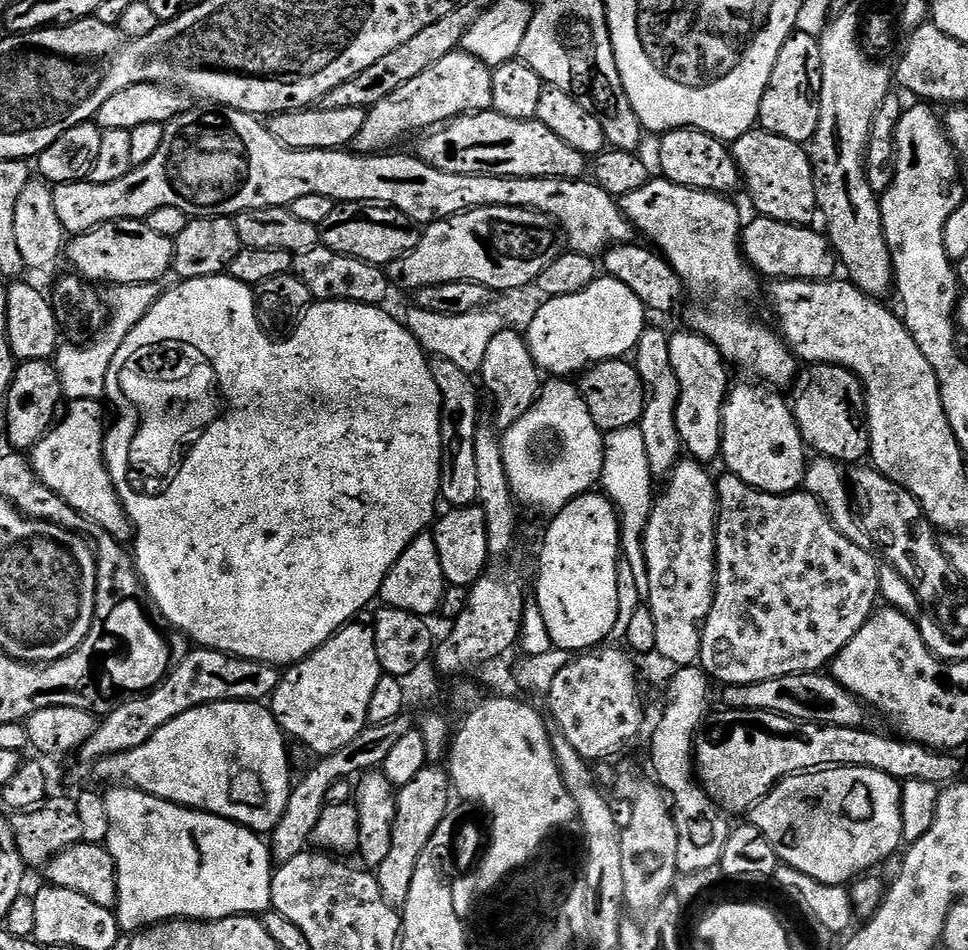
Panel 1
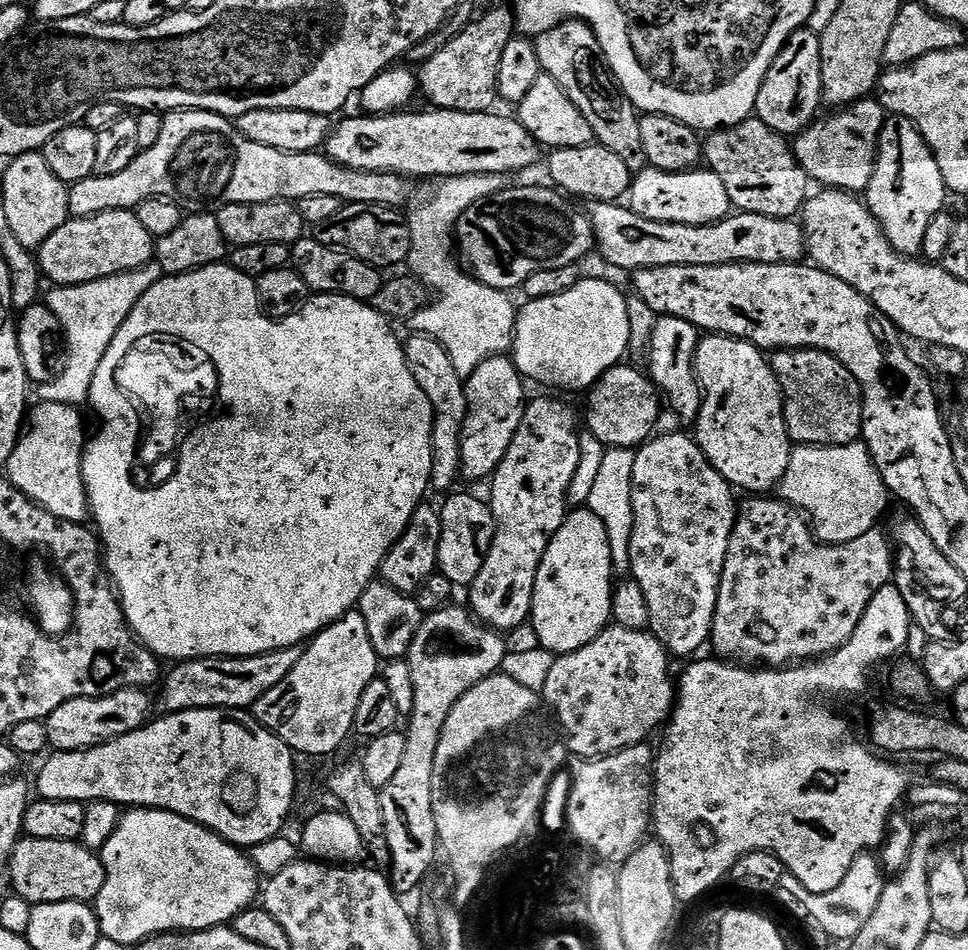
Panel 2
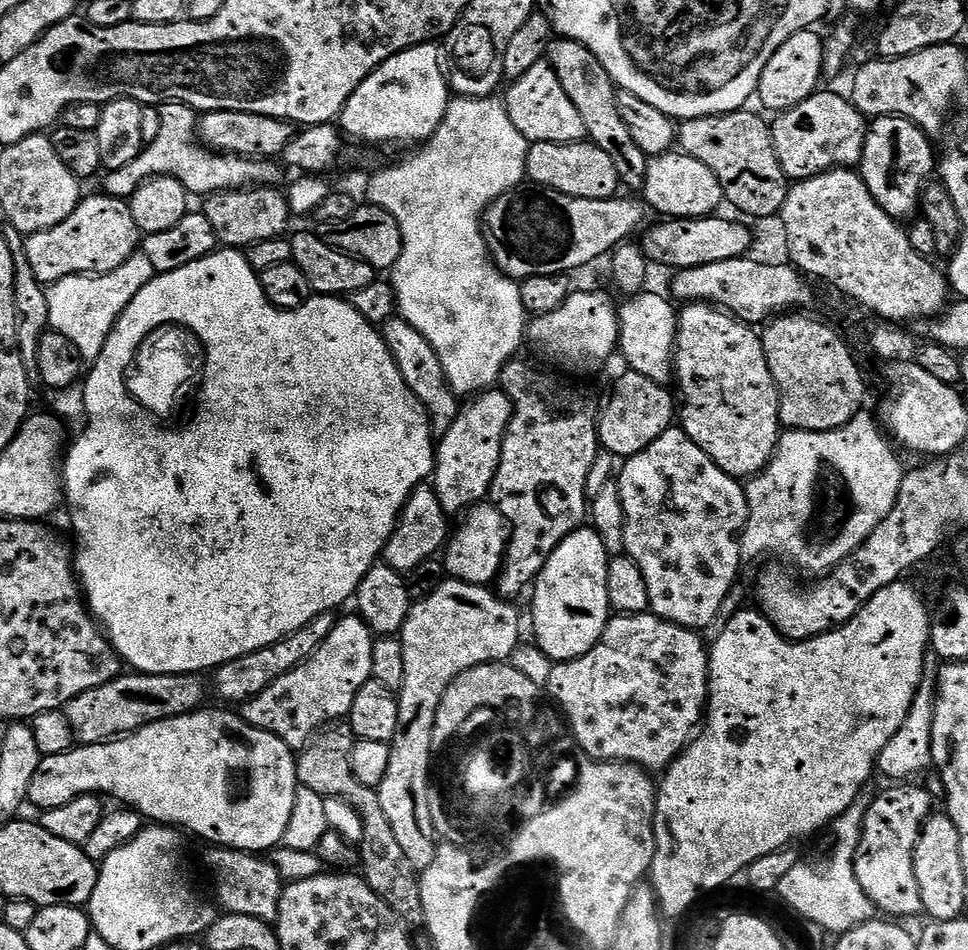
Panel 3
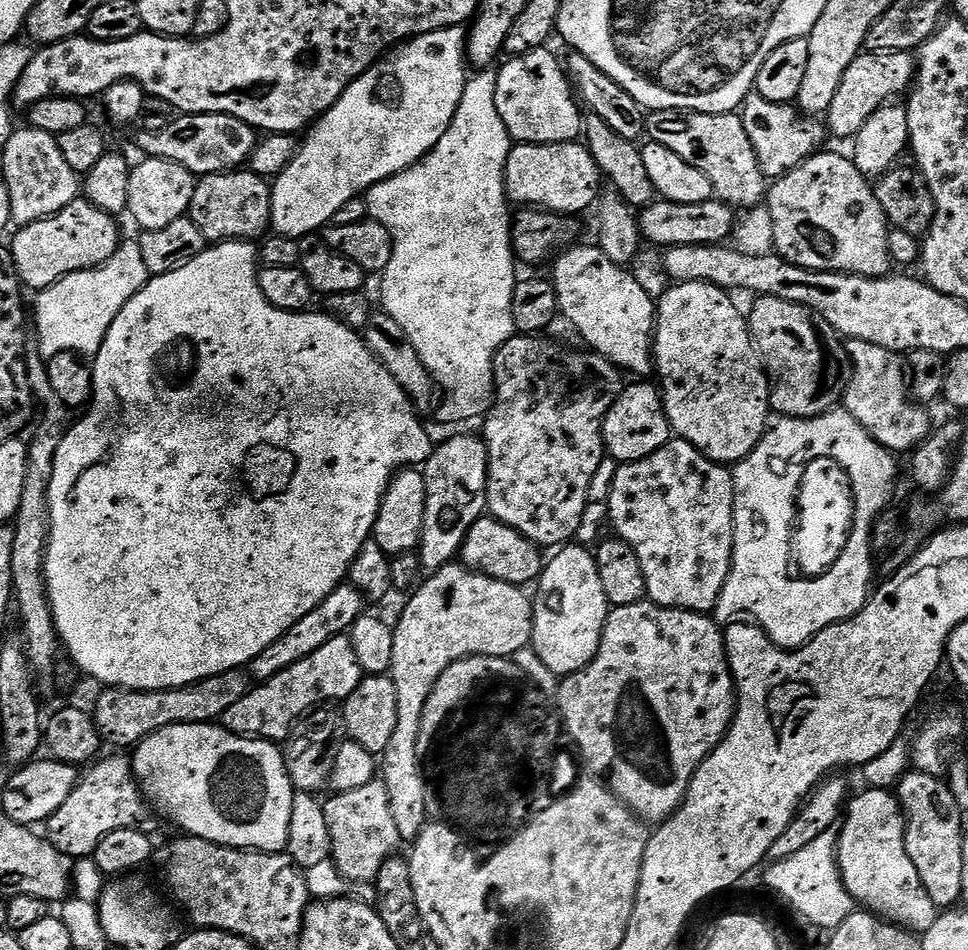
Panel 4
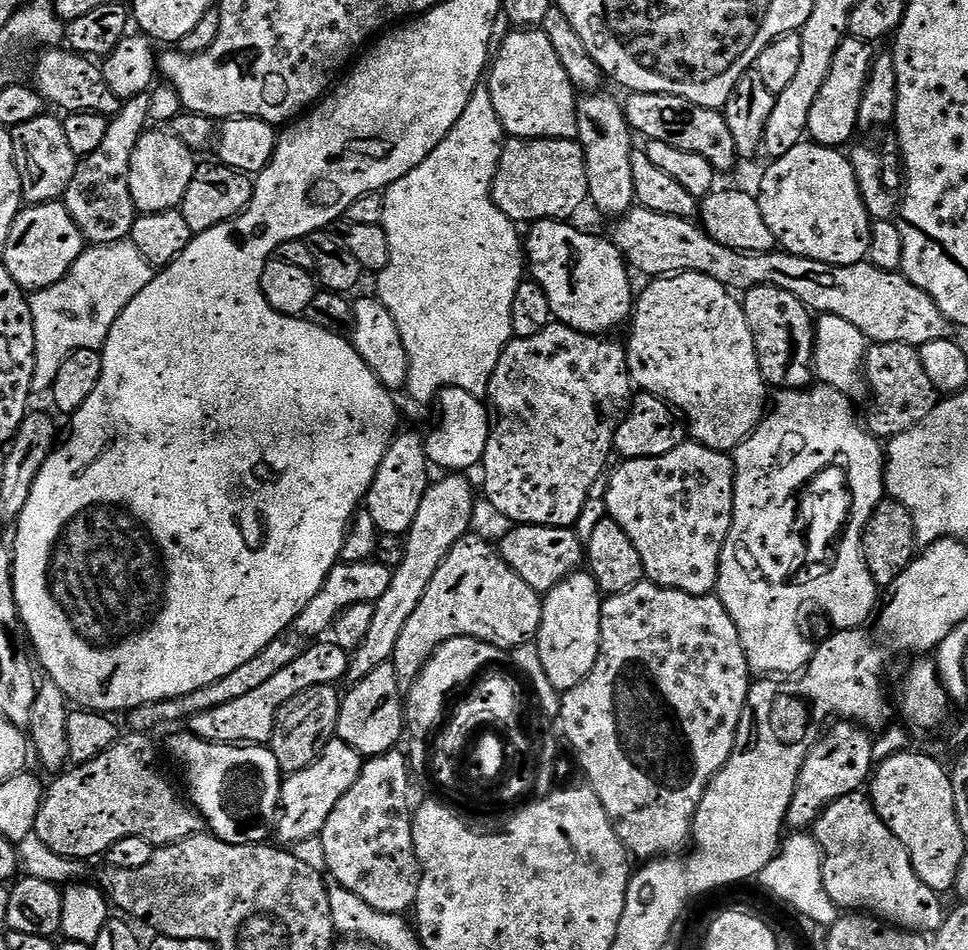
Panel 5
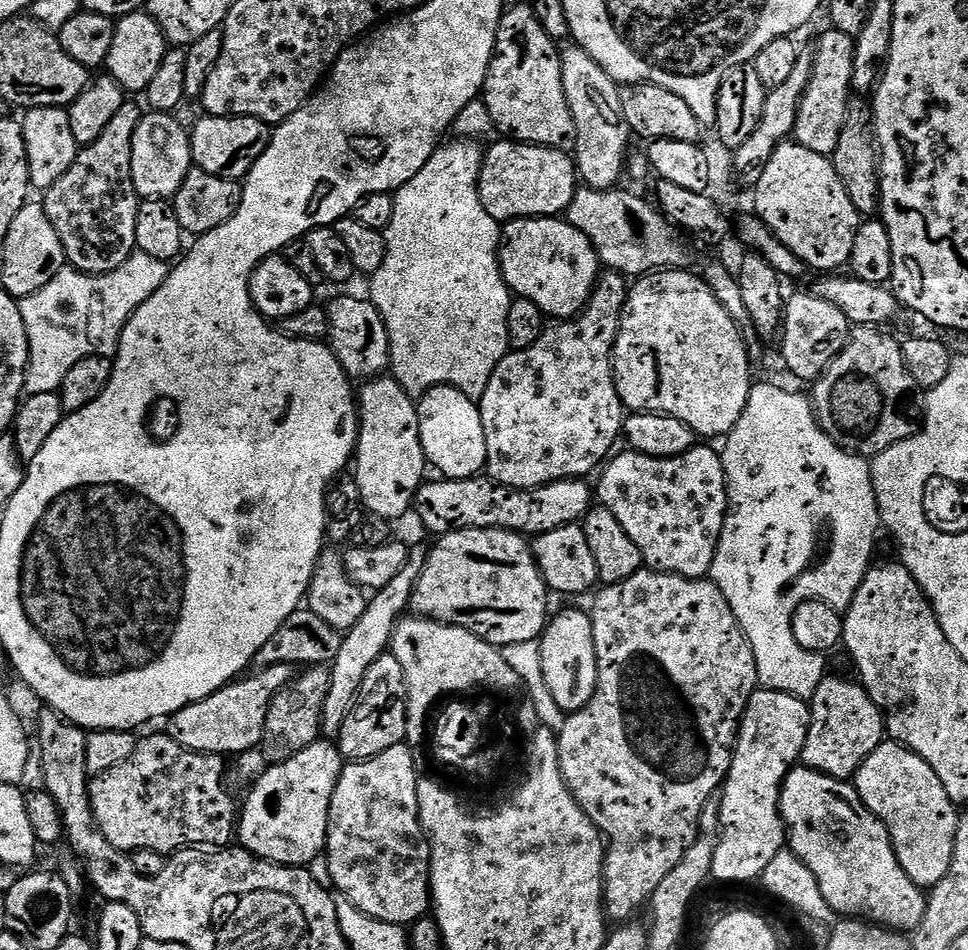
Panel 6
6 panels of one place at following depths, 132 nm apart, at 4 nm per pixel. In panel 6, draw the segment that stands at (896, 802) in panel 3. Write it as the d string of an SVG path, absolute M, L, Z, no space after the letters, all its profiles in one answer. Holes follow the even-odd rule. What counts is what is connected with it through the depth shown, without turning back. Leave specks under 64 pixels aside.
M793 767L780 791L780 818L786 829L787 847L812 871L826 902L837 914L881 925L893 932L915 932L926 914L928 902L925 893L906 874L906 870L902 870L886 826L868 811L849 781L835 780L812 768Z

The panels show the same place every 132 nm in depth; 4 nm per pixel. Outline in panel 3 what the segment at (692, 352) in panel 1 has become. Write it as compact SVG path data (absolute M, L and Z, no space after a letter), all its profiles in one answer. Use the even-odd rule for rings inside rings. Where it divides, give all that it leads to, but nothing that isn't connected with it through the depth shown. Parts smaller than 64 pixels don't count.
M645 290L638 296L625 299L618 308L620 317L620 342L618 345L619 355L624 355L624 360L633 372L641 372L650 382L668 386L674 380L674 357L676 355L676 322L678 319L678 308L667 295L659 296L653 290Z

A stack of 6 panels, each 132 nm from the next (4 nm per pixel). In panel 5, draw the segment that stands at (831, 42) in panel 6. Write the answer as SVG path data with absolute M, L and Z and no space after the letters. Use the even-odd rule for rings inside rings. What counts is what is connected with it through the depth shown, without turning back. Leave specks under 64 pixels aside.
M851 38L844 39L844 41L841 42L841 44L838 46L838 50L834 54L834 62L830 66L830 74L826 74L826 82L822 82L822 90L818 90L818 98L814 98L814 106L810 106L810 122L808 123L807 135L810 137L811 143L821 144L827 148L835 148L837 150L840 150L845 147L843 144L846 143L852 135L857 135L858 125L856 123L856 119L858 118L858 110L862 106L862 94L864 93L864 85L868 83L868 74L870 71L870 56L868 60L868 52L864 48L867 47L858 46L857 41Z

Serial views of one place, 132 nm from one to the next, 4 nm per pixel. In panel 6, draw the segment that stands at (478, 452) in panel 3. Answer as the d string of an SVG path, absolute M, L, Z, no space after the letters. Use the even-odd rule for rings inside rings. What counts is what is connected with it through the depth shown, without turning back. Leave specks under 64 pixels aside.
M413 547L409 551L406 566L402 566L402 571L387 586L378 589L375 595L369 599L366 614L362 614L358 626L343 633L342 650L338 650L338 658L334 658L330 665L332 670L330 694L326 694L326 702L322 706L320 731L325 737L339 737L342 722L346 722L350 710L356 705L356 695L360 693L360 687L366 678L366 670L370 670L370 666L374 666L377 658L389 651L394 630L405 613L409 611L416 583L424 572L424 564L428 560L428 553L427 547Z

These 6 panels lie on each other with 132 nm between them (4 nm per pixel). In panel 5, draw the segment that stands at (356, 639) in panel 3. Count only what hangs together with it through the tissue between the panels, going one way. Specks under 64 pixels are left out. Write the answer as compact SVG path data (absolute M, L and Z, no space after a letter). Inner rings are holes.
M316 642L313 646L305 647L298 658L294 658L294 662L290 662L290 666L285 666L283 670L278 670L278 674L274 674L274 678L269 678L267 682L262 682L262 686L250 690L250 694L244 695L242 698L236 699L235 702L226 702L226 706L218 706L214 710L206 710L202 714L194 714L186 724L187 731L193 736L209 740L215 744L262 744L267 745L272 739L272 731L276 725L276 715L281 712L284 705L289 704L294 698L294 694L298 694L302 690L310 690L310 686L322 686L323 684L335 685L336 680L344 680L348 674L349 653L344 652L334 642L328 644L320 644L324 642Z

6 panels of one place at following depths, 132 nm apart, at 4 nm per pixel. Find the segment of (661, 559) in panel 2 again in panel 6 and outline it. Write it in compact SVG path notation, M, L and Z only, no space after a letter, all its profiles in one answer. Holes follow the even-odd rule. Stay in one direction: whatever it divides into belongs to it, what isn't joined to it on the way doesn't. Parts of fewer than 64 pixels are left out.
M693 446L690 451L684 452L680 456L647 456L641 452L629 450L620 457L615 458L610 465L603 465L602 471L599 473L599 476L601 475L600 485L595 485L594 488L599 503L608 508L610 514L614 514L614 518L618 518L618 522L622 522L626 534L630 534L630 539L636 543L638 550L642 550L642 558L651 571L669 572L675 576L685 576L691 580L705 579L711 573L714 554L718 550L718 542L724 529L724 519L728 517L728 480L724 477L724 461L721 453L717 449L715 452L712 448L700 447Z

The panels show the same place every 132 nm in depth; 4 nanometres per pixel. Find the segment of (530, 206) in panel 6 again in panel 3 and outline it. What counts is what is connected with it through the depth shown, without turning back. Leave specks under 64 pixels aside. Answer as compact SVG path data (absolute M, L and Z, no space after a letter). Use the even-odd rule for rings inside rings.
M591 142L579 144L532 144L528 150L527 179L540 188L553 188L574 198L590 198L591 200L611 200L621 191L622 185L618 178L618 170L614 170L614 162L602 150Z

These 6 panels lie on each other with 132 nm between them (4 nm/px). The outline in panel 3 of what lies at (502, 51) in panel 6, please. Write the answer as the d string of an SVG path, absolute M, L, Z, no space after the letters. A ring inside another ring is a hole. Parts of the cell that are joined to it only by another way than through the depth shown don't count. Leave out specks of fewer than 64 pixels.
M547 59L538 62L522 78L511 81L507 85L508 96L503 97L510 114L510 122L518 126L518 130L532 144L579 144L587 137L588 131L582 122L582 114L578 114L578 106L570 102L566 90L562 90L562 82L558 82L558 74L554 74Z

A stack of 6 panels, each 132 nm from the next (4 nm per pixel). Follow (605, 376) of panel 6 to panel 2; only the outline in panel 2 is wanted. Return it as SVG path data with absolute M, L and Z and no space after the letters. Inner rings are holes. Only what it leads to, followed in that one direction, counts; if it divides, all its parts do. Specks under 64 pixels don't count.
M540 396L537 400L529 399L522 414L522 426L518 426L514 442L510 442L510 450L506 450L506 458L502 458L502 462L490 477L490 507L496 519L496 533L486 554L486 562L482 562L482 570L478 570L478 578L474 578L474 582L467 589L467 603L472 615L489 628L508 634L511 628L520 628L523 624L525 627L529 623L538 566L546 554L546 546L550 546L554 534L570 511L568 487L580 461L581 428L581 417L580 420L576 417L576 412L570 405L563 404L560 400L551 400L548 396Z

